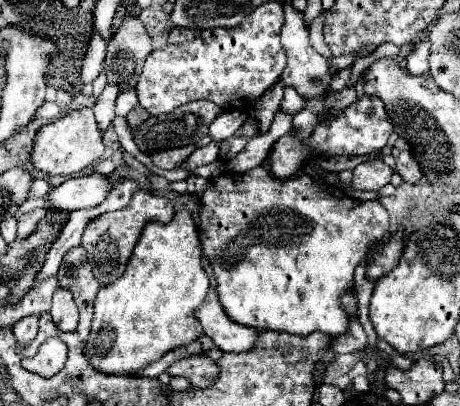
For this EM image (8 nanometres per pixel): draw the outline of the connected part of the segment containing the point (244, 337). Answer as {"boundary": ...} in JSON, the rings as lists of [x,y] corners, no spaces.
{"boundary":[[[204,255],[201,257],[201,265],[209,275],[211,285],[209,294],[207,294],[205,302],[203,302],[203,306],[197,310],[197,318],[201,320],[203,332],[205,332],[205,334],[207,334],[207,336],[209,336],[209,338],[211,338],[223,352],[247,352],[247,350],[251,350],[253,344],[257,342],[261,330],[257,330],[257,328],[249,328],[249,326],[243,326],[243,324],[237,324],[237,322],[233,322],[233,320],[225,314],[225,310],[223,310],[219,298],[217,298],[216,280],[211,264]]]}

